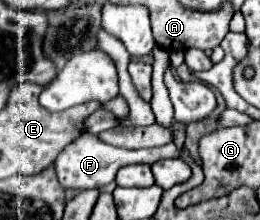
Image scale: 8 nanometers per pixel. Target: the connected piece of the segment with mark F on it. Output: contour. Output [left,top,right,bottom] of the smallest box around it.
[56,133,180,189]

